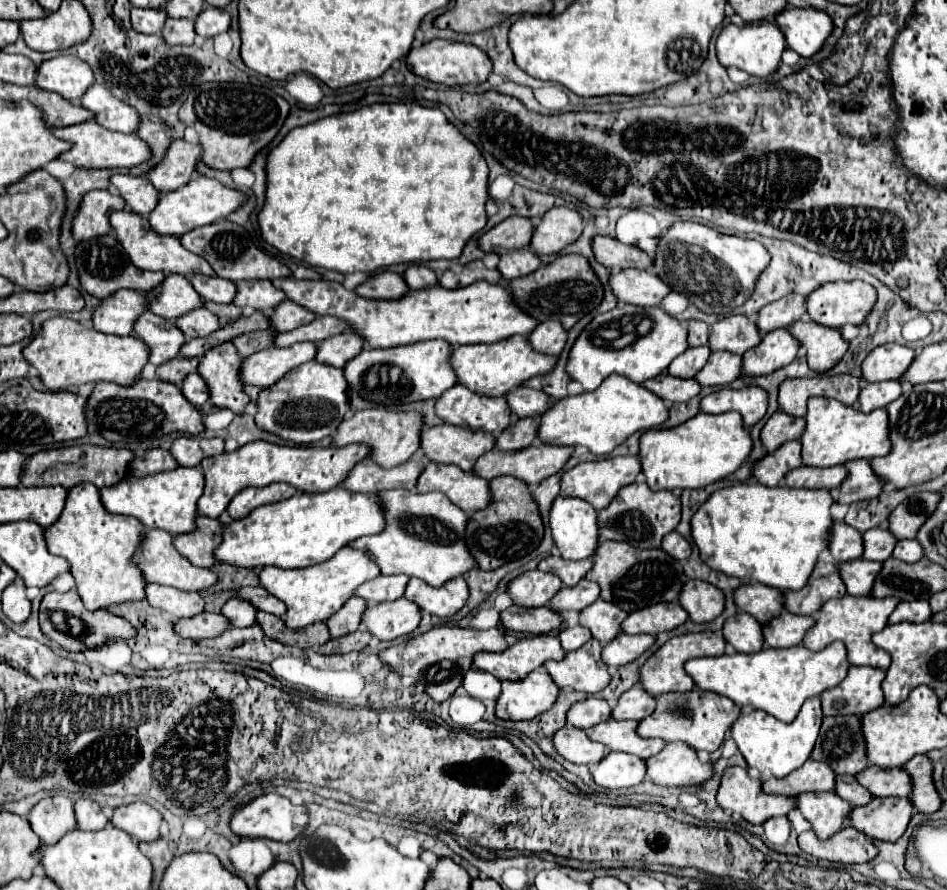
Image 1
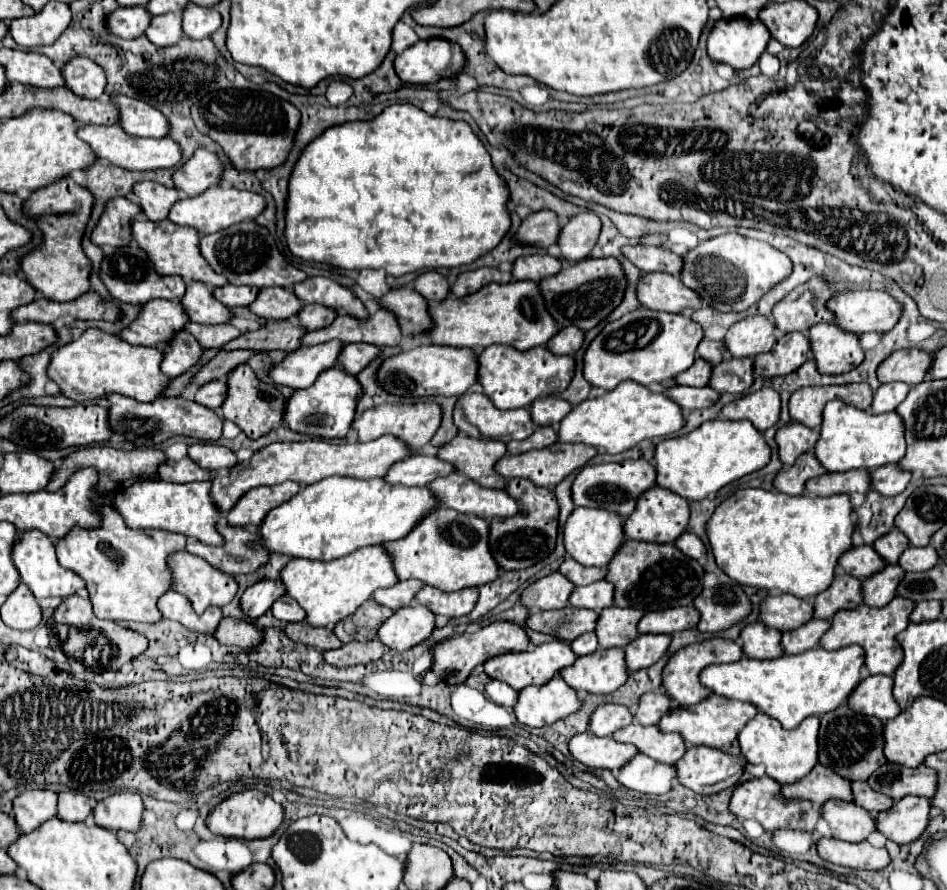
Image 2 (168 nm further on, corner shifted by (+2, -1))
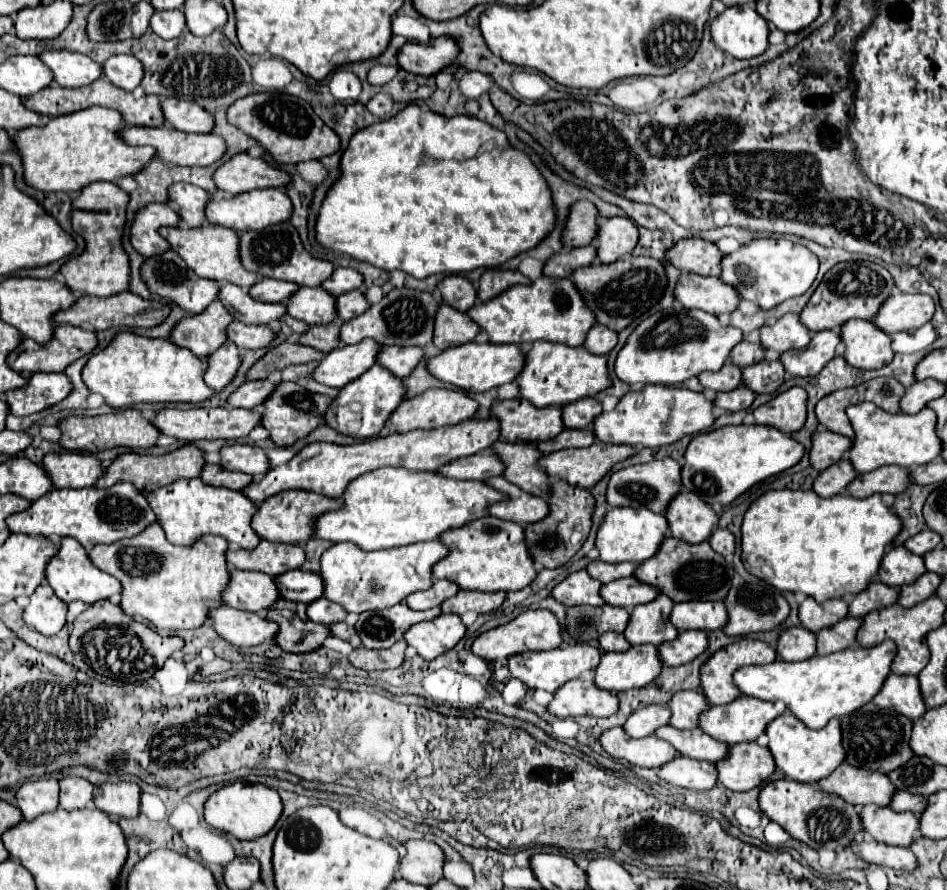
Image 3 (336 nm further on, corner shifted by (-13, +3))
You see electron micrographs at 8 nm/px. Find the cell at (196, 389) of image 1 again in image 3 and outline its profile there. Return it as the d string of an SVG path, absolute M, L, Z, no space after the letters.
M268 376L264 380L248 380L246 384L238 386L226 400L228 408L256 408L260 406L276 386L276 378Z

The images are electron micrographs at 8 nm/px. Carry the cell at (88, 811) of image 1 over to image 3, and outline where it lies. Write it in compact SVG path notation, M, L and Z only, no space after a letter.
M68 776L60 780L60 806L64 810L82 810L92 806L94 786L84 778Z

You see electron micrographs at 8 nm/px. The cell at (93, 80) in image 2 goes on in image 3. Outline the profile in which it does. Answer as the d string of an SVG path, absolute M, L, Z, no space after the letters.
M112 56L102 64L102 72L112 84L128 92L140 84L144 74L140 62L134 56Z

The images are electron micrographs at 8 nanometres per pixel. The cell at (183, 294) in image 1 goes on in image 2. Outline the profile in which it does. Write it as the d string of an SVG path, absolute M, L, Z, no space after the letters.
M189 282L189 292L185 292L185 300L181 300L181 302L185 304L185 308L189 308L191 322L199 322L199 324L225 324L225 322L233 320L231 308L221 304L213 296L213 290L207 284L203 284L203 282Z

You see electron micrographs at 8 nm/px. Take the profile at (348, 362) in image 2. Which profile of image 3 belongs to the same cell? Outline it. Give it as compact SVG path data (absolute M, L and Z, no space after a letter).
M382 346L380 356L376 356L376 362L386 370L390 370L394 376L404 378L414 370L414 366L422 360L422 356L424 356L424 350L416 346L408 346L408 348Z

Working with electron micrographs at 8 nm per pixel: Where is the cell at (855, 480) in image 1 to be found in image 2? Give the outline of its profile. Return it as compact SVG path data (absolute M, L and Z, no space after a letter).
M887 464L885 468L877 468L873 472L873 490L885 496L901 494L911 482L911 472L899 468L899 464Z

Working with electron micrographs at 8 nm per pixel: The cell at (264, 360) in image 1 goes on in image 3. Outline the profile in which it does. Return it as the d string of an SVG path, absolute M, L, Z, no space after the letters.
M362 340L354 346L338 346L328 352L312 372L312 378L320 384L342 388L344 384L356 380L376 362L380 344L374 340Z

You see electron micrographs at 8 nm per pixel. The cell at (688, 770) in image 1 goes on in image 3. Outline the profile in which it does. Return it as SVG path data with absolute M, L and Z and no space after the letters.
M740 742L730 746L726 760L718 760L718 784L728 790L756 788L774 772L774 760L768 748L756 742Z

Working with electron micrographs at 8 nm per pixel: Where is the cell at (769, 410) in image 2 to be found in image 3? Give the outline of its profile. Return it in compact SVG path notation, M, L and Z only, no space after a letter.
M798 386L788 388L770 402L758 406L752 414L756 424L768 424L786 434L796 432L806 422L806 392Z

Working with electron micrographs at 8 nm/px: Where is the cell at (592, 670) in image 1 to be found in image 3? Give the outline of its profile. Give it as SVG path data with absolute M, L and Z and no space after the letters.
M636 644L624 652L604 652L594 670L594 682L610 692L642 688L660 674L660 668L656 646Z

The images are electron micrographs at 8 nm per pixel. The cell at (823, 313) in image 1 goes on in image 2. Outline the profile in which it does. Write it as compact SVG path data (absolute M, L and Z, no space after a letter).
M879 290L839 292L829 300L829 310L837 316L837 326L853 334L889 332L903 314L903 304Z

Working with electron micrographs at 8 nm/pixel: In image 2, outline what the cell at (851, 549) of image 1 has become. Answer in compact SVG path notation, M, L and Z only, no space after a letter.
M855 546L849 552L845 552L845 556L841 556L841 564L839 564L847 574L865 580L877 572L881 572L887 562L869 546Z

